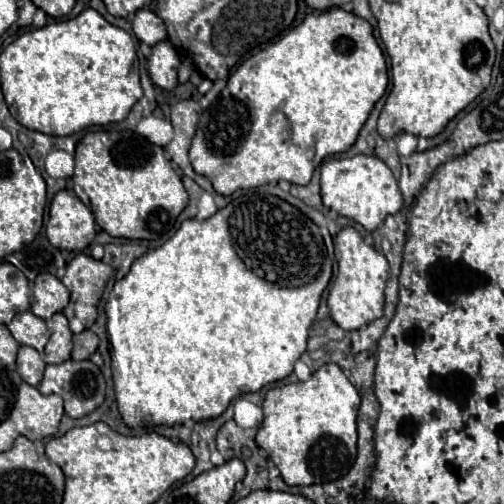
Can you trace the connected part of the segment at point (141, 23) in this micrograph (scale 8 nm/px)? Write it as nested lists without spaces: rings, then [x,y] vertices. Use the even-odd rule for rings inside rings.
[[[138,10],[136,18],[132,22],[132,28],[134,28],[136,38],[148,46],[154,46],[154,44],[166,40],[164,22],[150,10]]]

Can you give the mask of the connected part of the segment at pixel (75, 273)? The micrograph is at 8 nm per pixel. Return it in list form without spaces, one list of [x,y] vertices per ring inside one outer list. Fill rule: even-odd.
[[[76,254],[68,268],[62,284],[70,290],[70,302],[64,314],[74,334],[88,330],[96,322],[96,306],[101,300],[104,286],[114,270],[102,260],[94,260],[86,254]]]

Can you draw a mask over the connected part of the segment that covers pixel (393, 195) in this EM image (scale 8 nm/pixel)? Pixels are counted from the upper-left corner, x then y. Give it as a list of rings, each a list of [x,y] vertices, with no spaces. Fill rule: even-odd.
[[[358,154],[354,158],[343,155],[332,156],[330,160],[322,162],[320,172],[320,194],[322,202],[328,210],[334,210],[340,216],[352,218],[358,224],[362,224],[368,232],[374,232],[384,224],[384,218],[388,214],[400,212],[404,206],[402,194],[398,190],[398,184],[390,172],[390,168],[376,156],[364,156]]]

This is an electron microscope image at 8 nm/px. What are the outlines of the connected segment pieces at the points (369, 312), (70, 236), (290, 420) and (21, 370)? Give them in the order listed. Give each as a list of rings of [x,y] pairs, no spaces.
[[[344,228],[334,240],[334,254],[338,260],[338,274],[328,285],[330,316],[342,330],[358,330],[384,312],[384,288],[388,278],[388,262],[372,246],[364,244],[362,236],[354,228]]]
[[[68,190],[54,196],[50,204],[50,220],[46,224],[46,236],[52,246],[70,252],[84,252],[94,236],[92,212]]]
[[[324,364],[306,382],[286,384],[282,388],[268,390],[264,404],[262,404],[264,422],[258,428],[256,444],[268,452],[268,458],[280,470],[282,480],[288,486],[310,486],[310,484],[334,482],[348,474],[348,470],[352,468],[356,454],[358,454],[358,450],[356,450],[358,408],[360,408],[360,394],[348,382],[346,374],[336,364]]]
[[[20,346],[20,350],[18,350],[18,374],[22,376],[24,382],[28,382],[30,386],[38,386],[42,376],[44,376],[44,368],[46,368],[46,364],[34,348]]]

